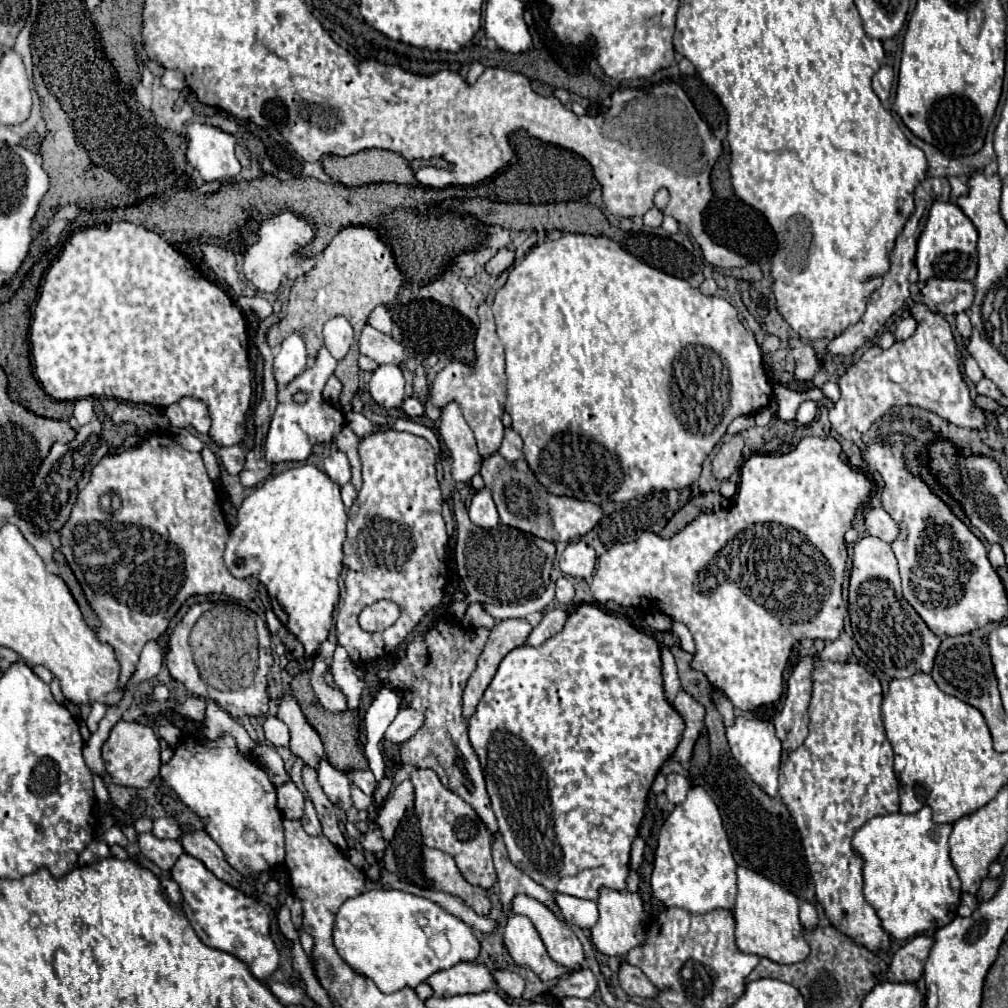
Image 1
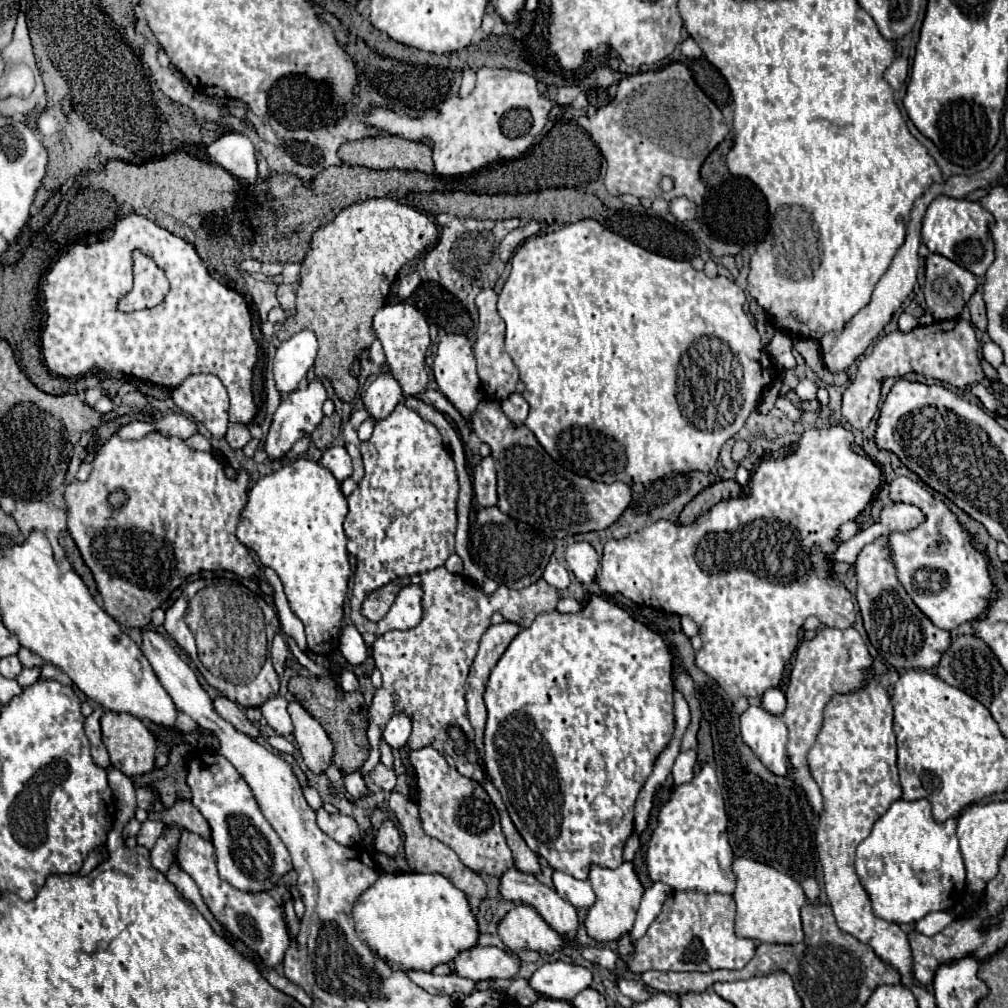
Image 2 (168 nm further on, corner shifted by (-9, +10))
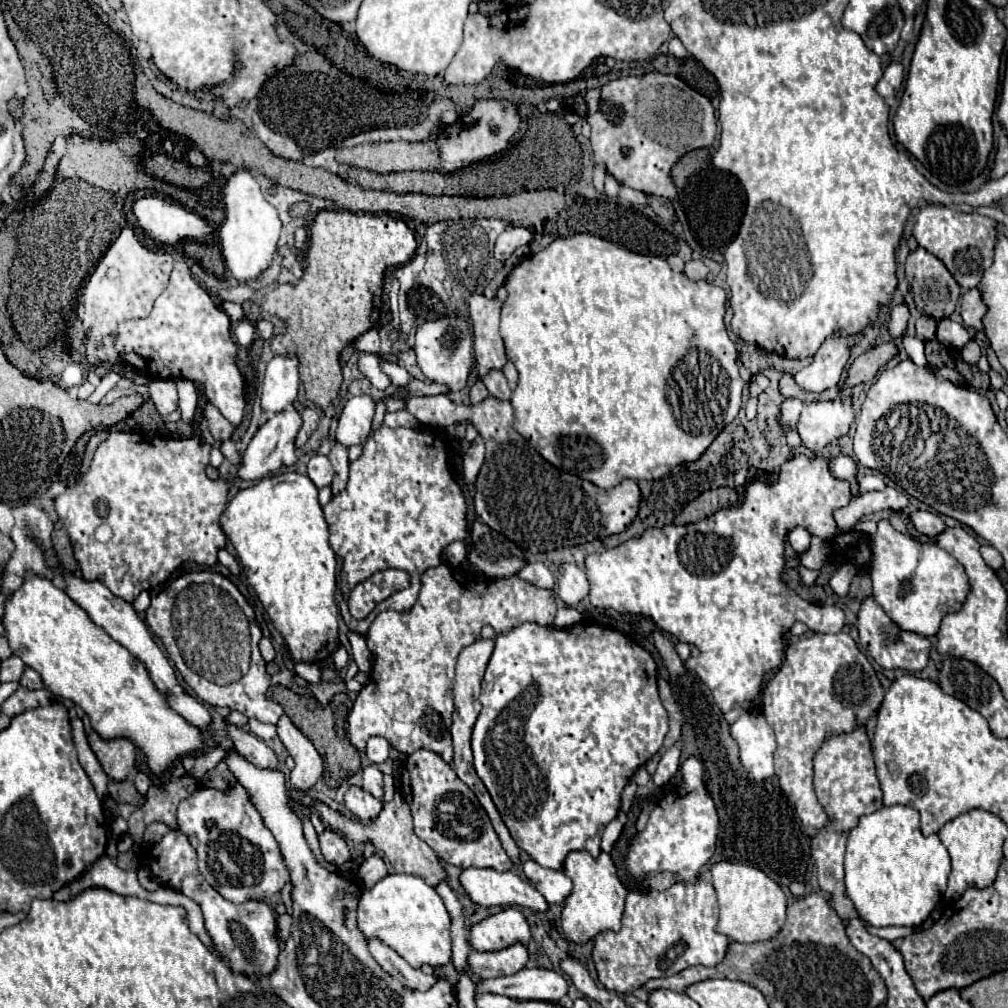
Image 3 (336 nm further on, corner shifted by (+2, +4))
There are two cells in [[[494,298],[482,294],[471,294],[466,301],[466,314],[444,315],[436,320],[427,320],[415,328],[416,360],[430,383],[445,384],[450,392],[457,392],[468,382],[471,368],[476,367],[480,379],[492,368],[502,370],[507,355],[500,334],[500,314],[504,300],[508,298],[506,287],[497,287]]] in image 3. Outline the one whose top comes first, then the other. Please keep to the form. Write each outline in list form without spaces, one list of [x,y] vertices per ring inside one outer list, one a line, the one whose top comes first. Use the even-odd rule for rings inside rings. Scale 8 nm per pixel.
[[[497,287],[494,298],[471,294],[466,301],[466,314],[473,329],[474,366],[480,379],[492,368],[502,370],[507,355],[500,334],[500,314],[504,300],[508,298],[506,287]]]
[[[467,314],[444,315],[436,320],[427,320],[415,328],[416,360],[430,383],[445,384],[450,392],[457,392],[468,382],[467,377],[474,366],[473,329]]]

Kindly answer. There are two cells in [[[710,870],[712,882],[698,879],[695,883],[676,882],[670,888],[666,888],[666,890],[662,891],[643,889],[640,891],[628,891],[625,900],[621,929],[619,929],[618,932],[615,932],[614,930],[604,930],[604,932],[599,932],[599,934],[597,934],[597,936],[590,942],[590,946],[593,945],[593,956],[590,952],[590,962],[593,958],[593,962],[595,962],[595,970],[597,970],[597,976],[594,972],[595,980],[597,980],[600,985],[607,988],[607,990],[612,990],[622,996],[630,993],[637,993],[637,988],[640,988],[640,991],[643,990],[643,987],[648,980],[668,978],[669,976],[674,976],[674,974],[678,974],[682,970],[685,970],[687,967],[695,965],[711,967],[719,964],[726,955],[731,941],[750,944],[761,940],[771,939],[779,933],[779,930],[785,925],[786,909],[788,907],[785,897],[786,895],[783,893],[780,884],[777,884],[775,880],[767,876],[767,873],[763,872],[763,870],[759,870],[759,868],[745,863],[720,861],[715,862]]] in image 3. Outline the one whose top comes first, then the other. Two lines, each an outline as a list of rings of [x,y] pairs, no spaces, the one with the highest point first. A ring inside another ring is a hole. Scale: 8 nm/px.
[[[715,862],[711,866],[712,885],[717,895],[719,919],[715,931],[741,943],[755,943],[776,936],[785,925],[788,903],[780,884],[766,872],[745,863]]]
[[[698,879],[695,883],[676,882],[670,888],[662,891],[628,891],[622,917],[621,929],[599,932],[590,942],[593,945],[593,956],[590,952],[590,962],[595,962],[594,978],[600,985],[617,992],[619,995],[637,993],[637,988],[643,990],[648,980],[674,976],[687,967],[702,965],[715,966],[727,953],[731,941],[728,936],[715,931],[719,919],[717,895],[712,882]]]

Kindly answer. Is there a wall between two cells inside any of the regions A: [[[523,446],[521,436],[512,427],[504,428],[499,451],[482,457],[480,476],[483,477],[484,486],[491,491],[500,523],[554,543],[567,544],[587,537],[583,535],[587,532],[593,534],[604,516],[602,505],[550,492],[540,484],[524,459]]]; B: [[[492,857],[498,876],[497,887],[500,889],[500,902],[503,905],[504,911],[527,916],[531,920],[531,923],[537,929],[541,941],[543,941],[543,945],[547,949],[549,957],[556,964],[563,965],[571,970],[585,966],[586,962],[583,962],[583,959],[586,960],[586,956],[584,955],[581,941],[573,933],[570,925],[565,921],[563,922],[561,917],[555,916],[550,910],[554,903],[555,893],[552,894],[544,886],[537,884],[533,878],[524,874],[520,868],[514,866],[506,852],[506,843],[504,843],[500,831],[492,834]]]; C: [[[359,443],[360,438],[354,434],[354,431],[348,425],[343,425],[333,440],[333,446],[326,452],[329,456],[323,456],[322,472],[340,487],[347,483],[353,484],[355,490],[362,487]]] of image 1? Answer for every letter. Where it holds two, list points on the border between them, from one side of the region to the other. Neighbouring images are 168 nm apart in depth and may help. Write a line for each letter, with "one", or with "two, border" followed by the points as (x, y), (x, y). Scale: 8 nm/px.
A: two, border (498, 452), (509, 461), (519, 458), (523, 459)
B: two, border (549, 907), (530, 895), (518, 893), (510, 902), (511, 911)
C: two, border (333, 446), (337, 447), (348, 459), (350, 482)

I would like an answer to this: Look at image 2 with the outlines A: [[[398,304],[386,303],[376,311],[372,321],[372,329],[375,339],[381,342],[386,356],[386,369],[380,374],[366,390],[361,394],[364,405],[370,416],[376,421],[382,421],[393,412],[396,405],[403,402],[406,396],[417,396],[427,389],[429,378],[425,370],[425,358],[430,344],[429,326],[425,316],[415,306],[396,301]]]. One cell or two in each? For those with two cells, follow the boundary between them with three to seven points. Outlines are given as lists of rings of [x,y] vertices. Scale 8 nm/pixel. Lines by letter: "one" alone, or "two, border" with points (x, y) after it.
A: two, border (386, 368), (393, 374), (405, 396)

